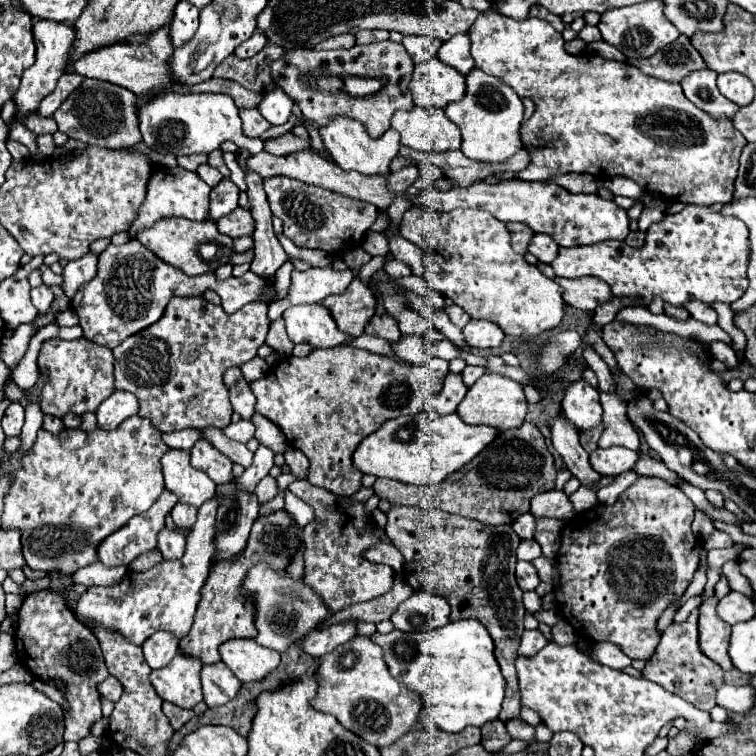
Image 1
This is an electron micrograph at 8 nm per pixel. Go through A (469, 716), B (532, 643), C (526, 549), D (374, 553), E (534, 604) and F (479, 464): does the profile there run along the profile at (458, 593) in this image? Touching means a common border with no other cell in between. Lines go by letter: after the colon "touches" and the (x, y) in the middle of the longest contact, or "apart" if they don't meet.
A: touches (493, 653)
B: touches (520, 642)
C: touches (516, 549)
D: touches (401, 553)
E: touches (523, 602)
F: touches (452, 513)

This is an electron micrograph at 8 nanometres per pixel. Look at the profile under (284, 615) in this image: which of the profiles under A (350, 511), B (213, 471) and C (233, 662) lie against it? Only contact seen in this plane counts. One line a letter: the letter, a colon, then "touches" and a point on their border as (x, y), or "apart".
A: touches (317, 595)
B: apart
C: touches (267, 647)

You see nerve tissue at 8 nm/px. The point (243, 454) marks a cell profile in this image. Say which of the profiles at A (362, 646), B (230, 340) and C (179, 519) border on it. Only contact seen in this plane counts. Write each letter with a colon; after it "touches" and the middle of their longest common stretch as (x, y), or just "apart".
A: apart
B: touches (212, 426)
C: apart

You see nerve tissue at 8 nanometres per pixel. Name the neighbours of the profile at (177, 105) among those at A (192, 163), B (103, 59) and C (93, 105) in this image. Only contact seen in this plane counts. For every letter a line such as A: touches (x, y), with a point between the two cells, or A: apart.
A: touches (191, 154)
B: touches (163, 92)
C: touches (138, 125)

